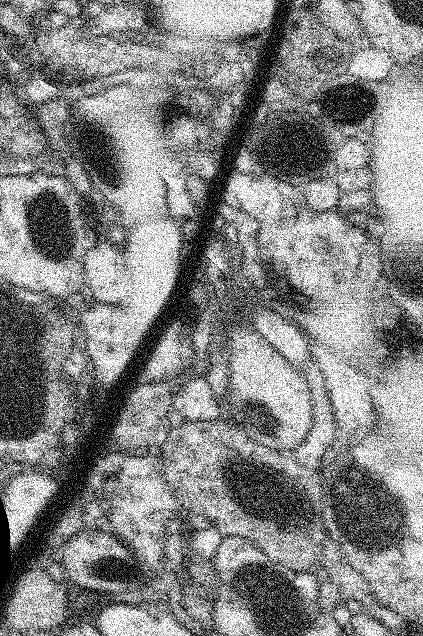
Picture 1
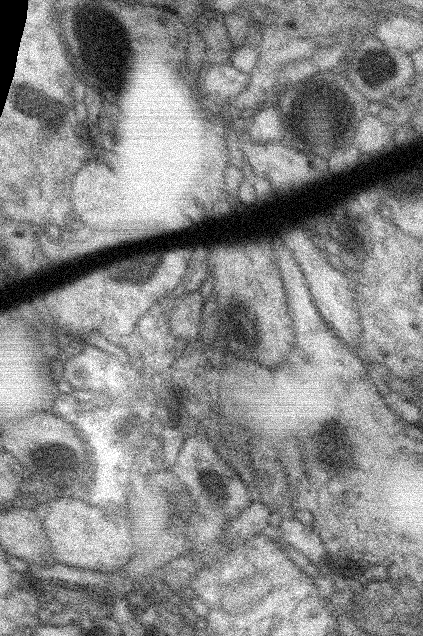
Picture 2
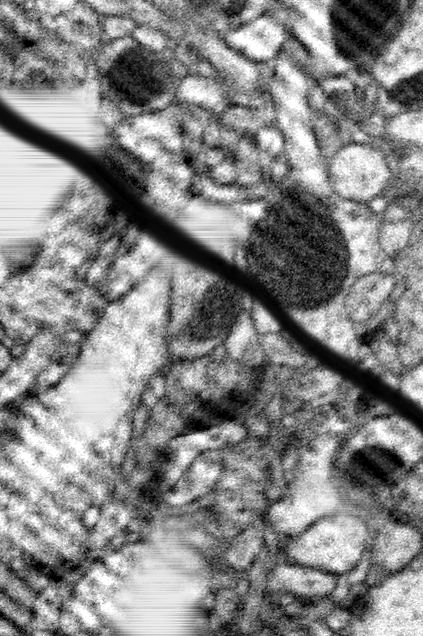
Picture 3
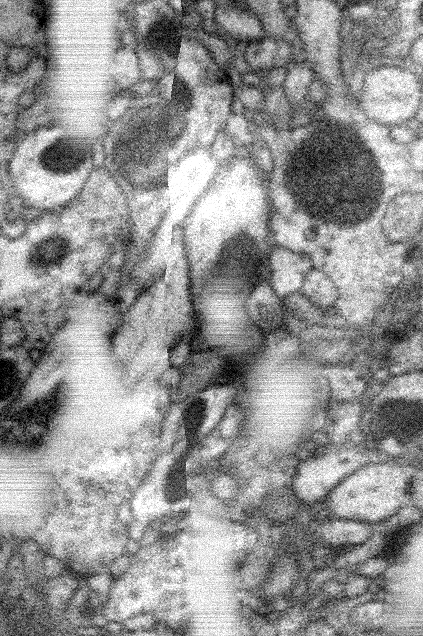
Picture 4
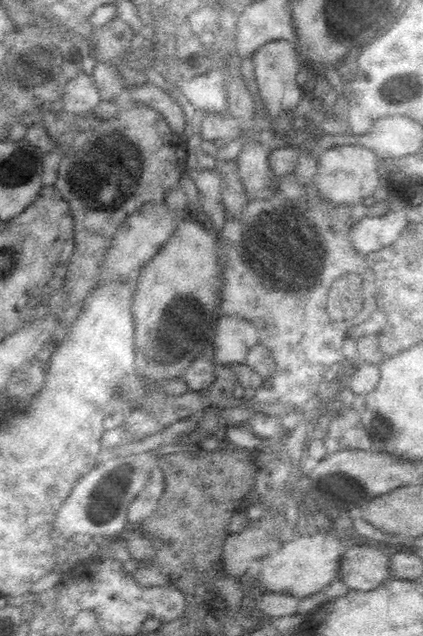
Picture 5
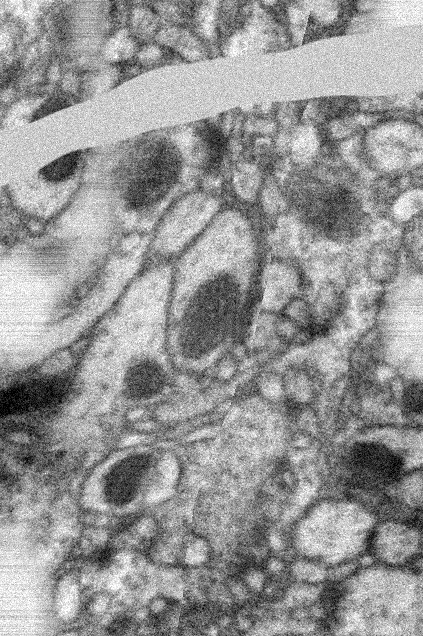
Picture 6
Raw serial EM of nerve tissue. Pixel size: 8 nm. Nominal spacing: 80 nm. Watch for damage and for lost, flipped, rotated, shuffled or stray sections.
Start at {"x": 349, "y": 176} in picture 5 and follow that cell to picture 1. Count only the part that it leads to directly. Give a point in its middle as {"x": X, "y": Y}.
{"x": 106, "y": 275}

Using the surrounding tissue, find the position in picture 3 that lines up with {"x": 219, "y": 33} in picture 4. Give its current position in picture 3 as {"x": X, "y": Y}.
{"x": 186, "y": 107}

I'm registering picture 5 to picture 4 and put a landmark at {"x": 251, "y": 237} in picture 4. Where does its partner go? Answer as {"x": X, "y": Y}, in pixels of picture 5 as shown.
{"x": 195, "y": 305}

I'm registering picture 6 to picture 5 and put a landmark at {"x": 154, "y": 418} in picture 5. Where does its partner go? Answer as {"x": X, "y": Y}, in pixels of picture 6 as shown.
{"x": 179, "y": 411}

